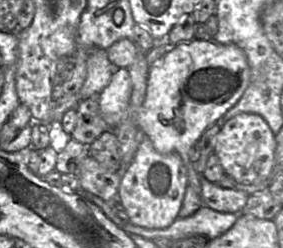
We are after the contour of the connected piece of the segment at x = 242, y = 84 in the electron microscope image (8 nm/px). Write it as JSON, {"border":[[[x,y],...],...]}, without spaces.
{"border":[[[192,40],[188,43],[180,43],[167,52],[162,58],[157,60],[152,66],[149,67],[147,78],[147,89],[145,100],[137,112],[137,126],[147,138],[152,142],[155,150],[160,154],[176,153],[180,156],[187,172],[187,181],[193,189],[201,195],[201,184],[199,181],[199,175],[194,169],[194,165],[190,162],[188,152],[192,145],[196,143],[207,128],[211,125],[218,123],[221,126],[221,118],[223,115],[231,109],[238,100],[242,97],[250,81],[250,68],[248,65],[245,52],[235,44],[220,44],[214,40]]]}

